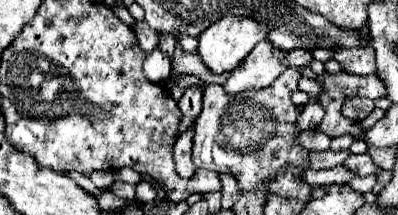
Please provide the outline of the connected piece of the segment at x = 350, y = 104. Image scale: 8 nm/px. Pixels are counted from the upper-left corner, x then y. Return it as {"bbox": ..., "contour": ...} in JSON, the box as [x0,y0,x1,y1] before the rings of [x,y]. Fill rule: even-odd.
{"bbox":[341,96,375,122],"contour":[[[355,96],[355,98],[347,98],[347,100],[345,100],[341,114],[343,114],[343,116],[347,116],[347,118],[351,118],[351,120],[361,122],[363,118],[367,118],[367,116],[373,112],[373,108],[375,108],[373,100]]]}

